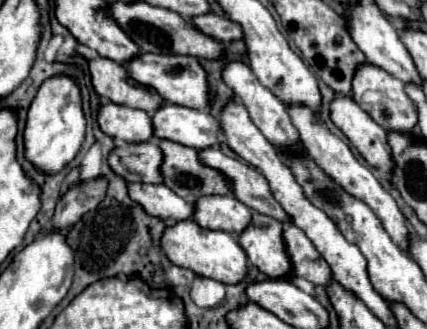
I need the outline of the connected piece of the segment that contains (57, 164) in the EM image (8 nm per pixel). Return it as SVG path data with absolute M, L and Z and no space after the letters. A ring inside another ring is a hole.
M65 75L47 79L39 87L27 113L27 123L23 131L27 161L41 173L55 175L75 159L83 139L85 139L85 117L81 111L79 87L71 77Z

